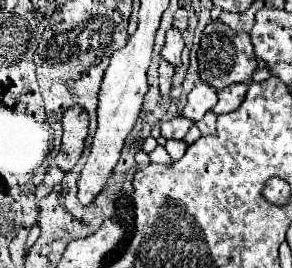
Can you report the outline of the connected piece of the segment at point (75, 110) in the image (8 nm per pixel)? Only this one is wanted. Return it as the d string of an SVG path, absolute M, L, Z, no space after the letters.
M71 106L63 114L63 144L59 154L55 156L57 166L63 172L69 172L77 164L83 154L83 144L87 138L89 118L81 106Z

